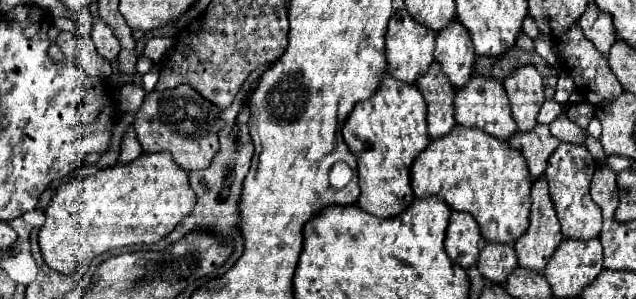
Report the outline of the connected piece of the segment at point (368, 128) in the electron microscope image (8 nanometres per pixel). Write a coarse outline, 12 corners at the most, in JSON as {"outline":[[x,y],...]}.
{"outline":[[384,74],[342,136],[364,212],[414,200],[410,166],[430,142],[416,86]]}

